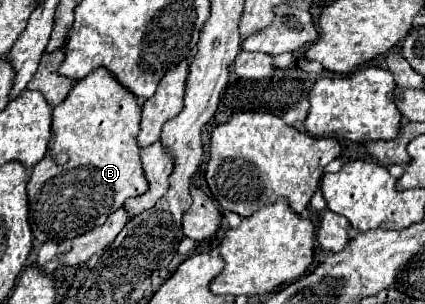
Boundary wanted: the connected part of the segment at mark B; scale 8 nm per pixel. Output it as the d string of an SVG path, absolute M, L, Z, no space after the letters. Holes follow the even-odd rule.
M99 67L91 71L87 77L79 79L73 85L71 93L67 95L67 99L61 105L53 107L53 137L49 143L49 151L33 167L27 185L29 223L39 243L51 239L79 237L89 229L103 225L107 217L125 203L125 199L137 197L149 189L139 157L139 143L137 143L139 129L141 129L139 99L129 89L125 89L105 67ZM59 153L65 153L69 161L59 165L55 159Z

